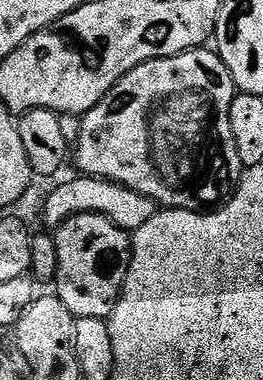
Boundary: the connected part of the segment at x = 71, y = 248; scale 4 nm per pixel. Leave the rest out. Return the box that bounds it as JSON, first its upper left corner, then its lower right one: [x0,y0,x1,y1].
[54,214,132,319]

